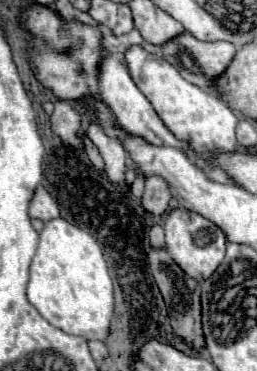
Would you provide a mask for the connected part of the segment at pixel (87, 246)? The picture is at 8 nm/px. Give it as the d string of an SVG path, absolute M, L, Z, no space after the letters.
M57 218L39 234L39 248L31 262L27 298L37 312L67 334L105 342L115 314L113 282L97 238L79 226Z

